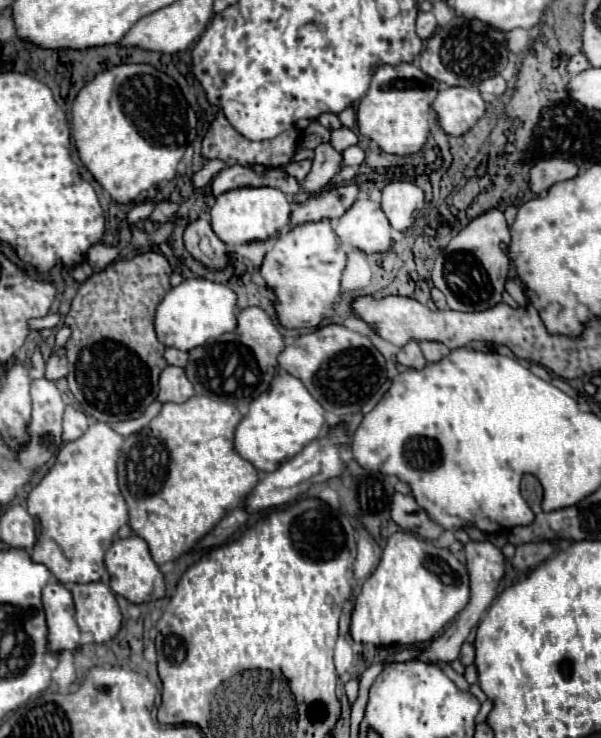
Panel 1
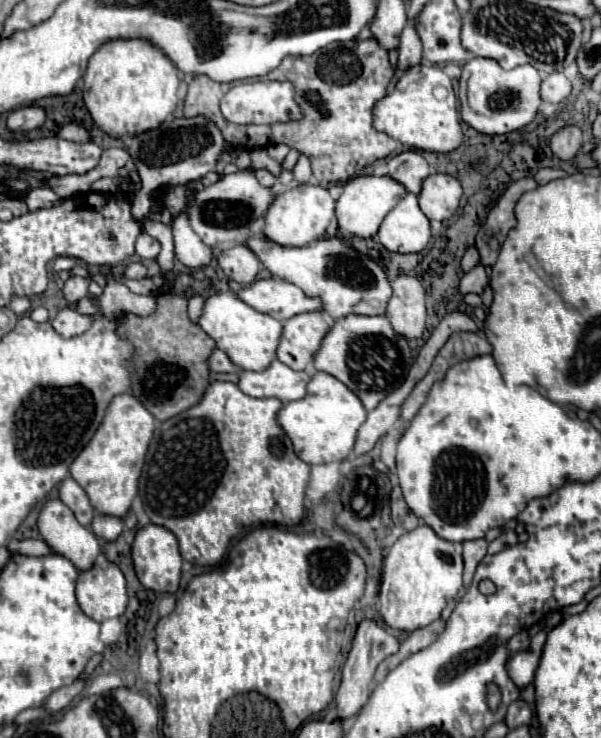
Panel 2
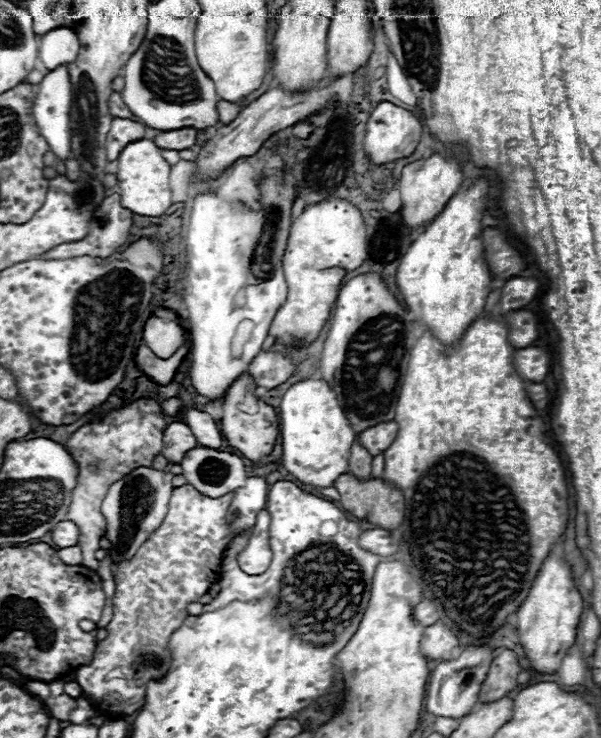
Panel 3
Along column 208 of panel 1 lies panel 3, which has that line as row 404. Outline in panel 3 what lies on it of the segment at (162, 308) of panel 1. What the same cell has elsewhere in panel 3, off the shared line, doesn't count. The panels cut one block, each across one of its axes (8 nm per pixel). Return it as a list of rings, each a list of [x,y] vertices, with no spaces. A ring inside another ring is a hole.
[[[322,380],[296,382],[282,396],[280,404],[280,438],[282,438],[282,462],[284,468],[302,484],[312,488],[334,486],[334,480],[348,472],[350,448],[356,438],[344,416],[336,394]]]

